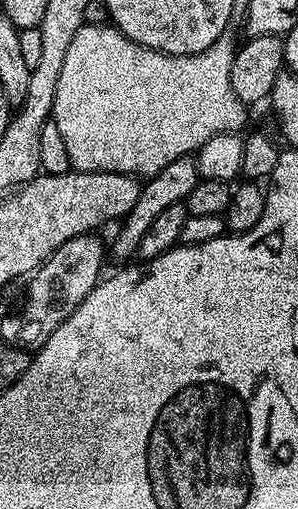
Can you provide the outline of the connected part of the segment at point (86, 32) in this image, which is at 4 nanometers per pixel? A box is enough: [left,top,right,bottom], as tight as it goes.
[53,23,247,179]

